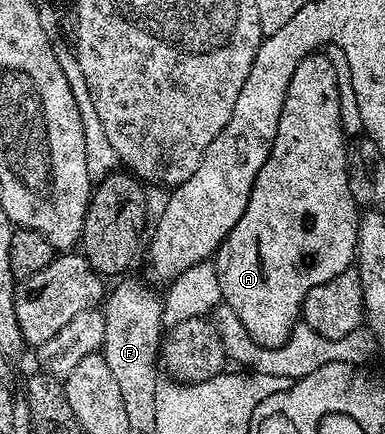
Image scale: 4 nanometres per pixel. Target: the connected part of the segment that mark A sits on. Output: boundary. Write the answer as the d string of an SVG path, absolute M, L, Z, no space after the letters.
M317 52L306 54L304 58L291 67L290 77L286 82L286 93L282 104L282 116L278 120L278 136L272 145L270 156L266 164L262 164L262 172L258 172L258 180L254 180L254 188L250 192L250 200L246 204L246 212L242 212L242 220L234 224L234 228L226 236L219 250L214 255L214 265L218 272L218 284L222 288L223 305L234 308L238 320L242 320L246 332L258 340L263 346L281 346L292 334L292 330L302 318L304 301L310 292L318 284L326 284L326 280L334 280L334 276L349 269L356 261L356 245L358 244L358 228L360 227L361 207L350 194L348 187L348 154L349 147L345 144L346 135L340 127L340 105L338 104L338 76L334 72L334 64L330 64L327 53Z

